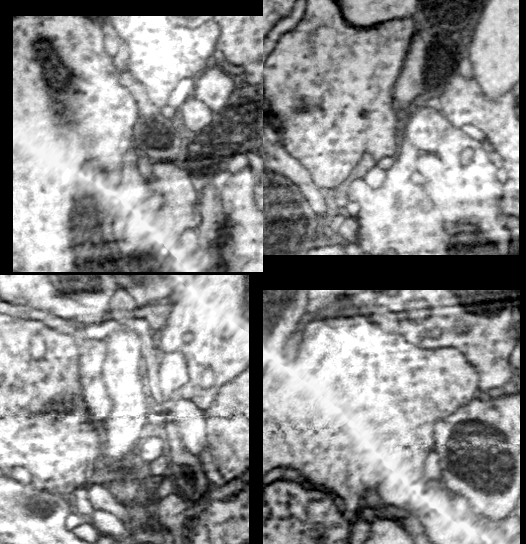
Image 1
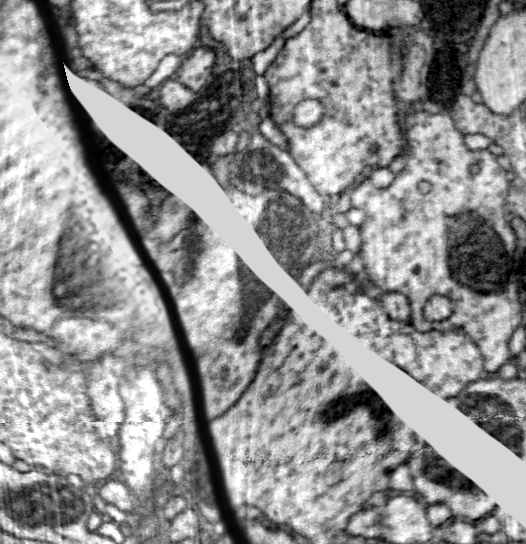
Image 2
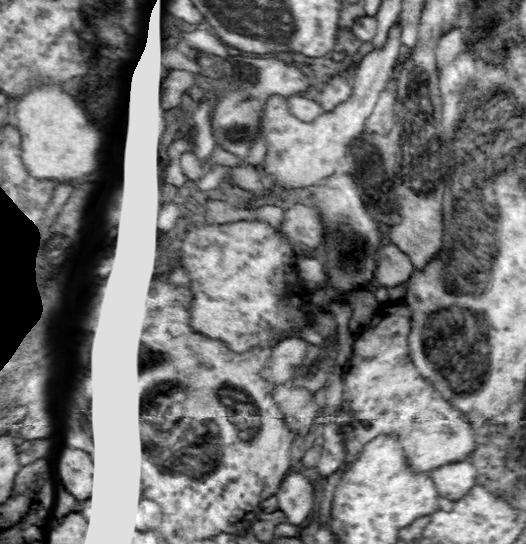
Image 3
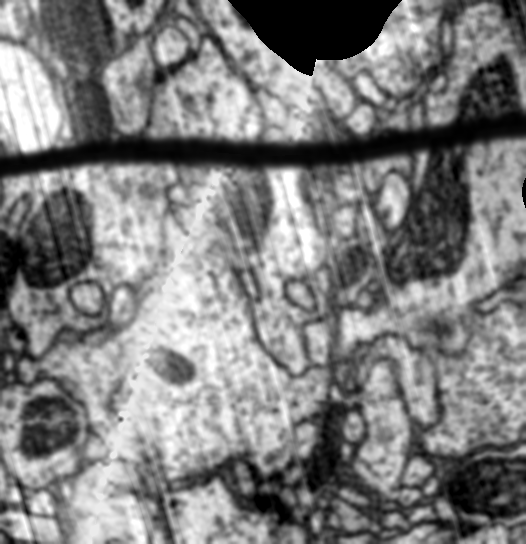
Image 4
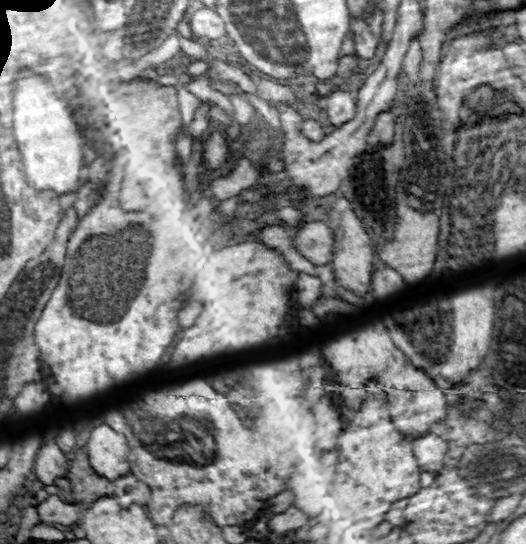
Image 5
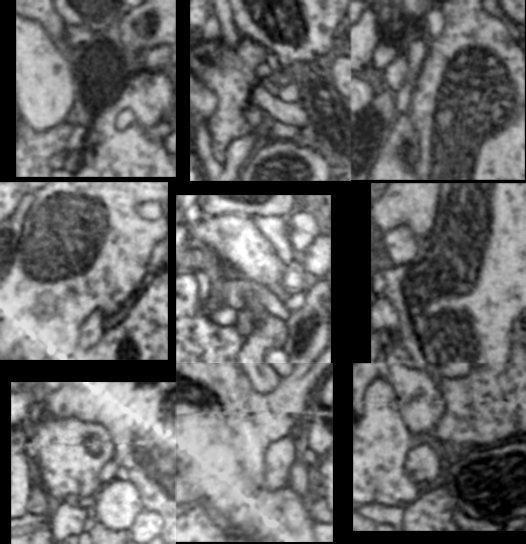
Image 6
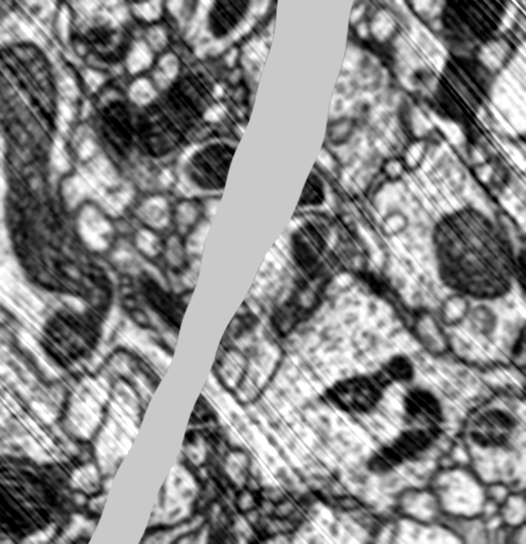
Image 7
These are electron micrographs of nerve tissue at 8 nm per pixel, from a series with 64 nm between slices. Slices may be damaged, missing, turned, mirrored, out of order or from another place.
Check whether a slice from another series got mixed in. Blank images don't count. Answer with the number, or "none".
none

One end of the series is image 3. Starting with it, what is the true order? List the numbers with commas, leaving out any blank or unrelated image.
3, 5, 6, 7, 4, 2, 1

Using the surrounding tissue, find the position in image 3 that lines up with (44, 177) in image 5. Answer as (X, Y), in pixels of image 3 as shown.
(45, 155)

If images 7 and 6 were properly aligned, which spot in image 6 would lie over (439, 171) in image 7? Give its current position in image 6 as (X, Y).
(117, 154)

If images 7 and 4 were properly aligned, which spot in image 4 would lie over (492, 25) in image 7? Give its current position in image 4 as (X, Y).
(61, 43)

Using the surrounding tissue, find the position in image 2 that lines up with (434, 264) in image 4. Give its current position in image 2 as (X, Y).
(80, 300)

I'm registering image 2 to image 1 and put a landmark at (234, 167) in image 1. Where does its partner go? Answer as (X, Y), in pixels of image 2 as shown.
(220, 142)

